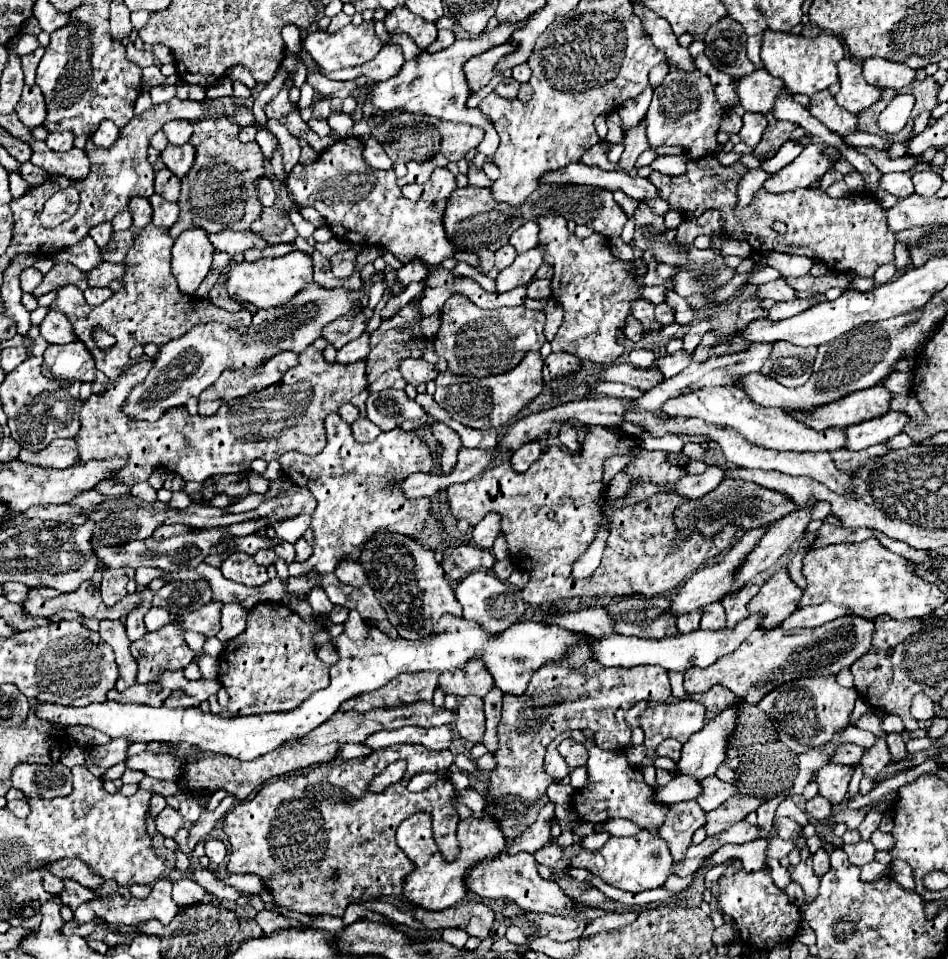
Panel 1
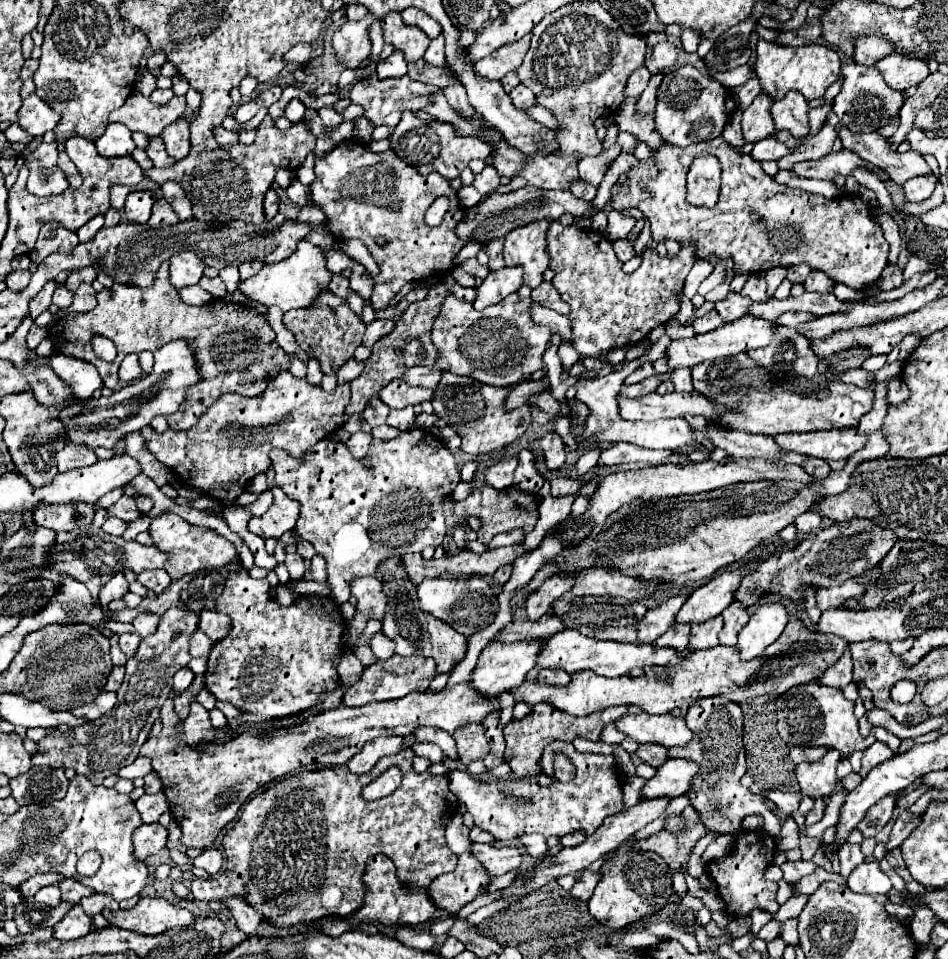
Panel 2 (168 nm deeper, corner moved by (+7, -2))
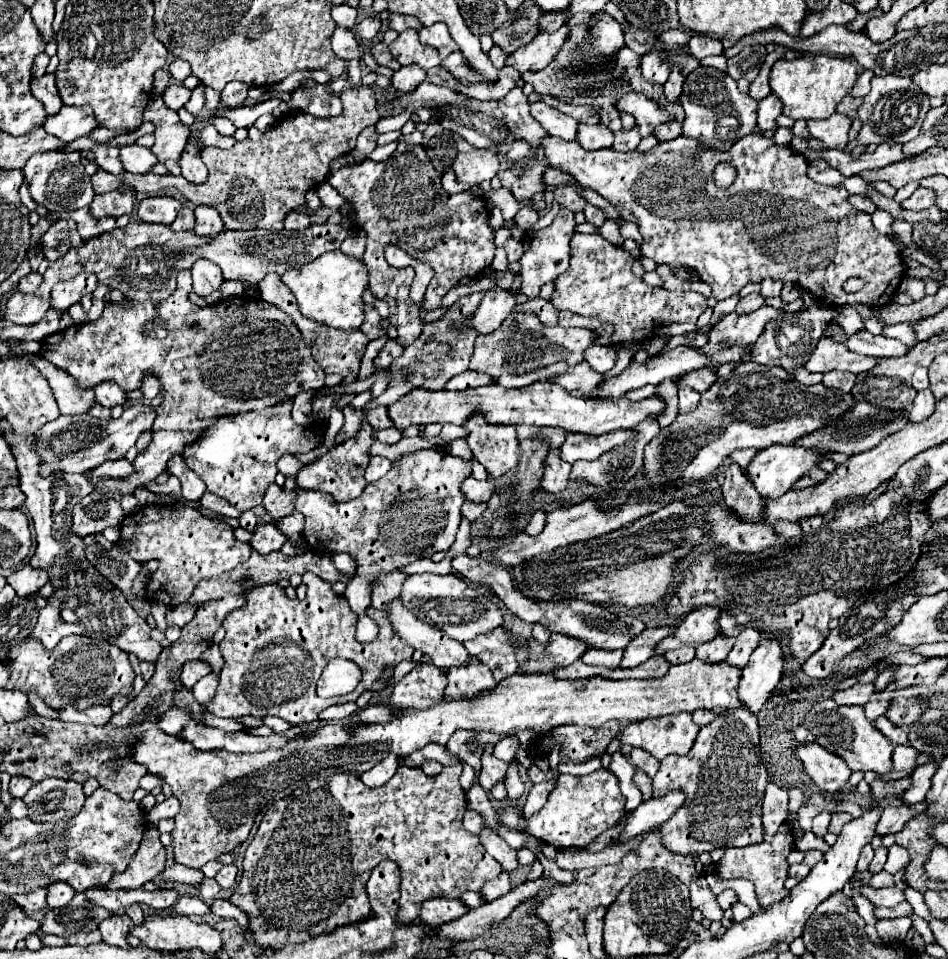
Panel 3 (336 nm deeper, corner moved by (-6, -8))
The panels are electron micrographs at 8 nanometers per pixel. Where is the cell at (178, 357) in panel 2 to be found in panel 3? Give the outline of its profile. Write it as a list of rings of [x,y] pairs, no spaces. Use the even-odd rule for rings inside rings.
[[[129,406],[125,408],[123,416],[119,420],[99,420],[93,418],[89,414],[83,416],[59,416],[57,420],[41,426],[35,432],[35,450],[41,458],[41,476],[49,476],[49,474],[57,474],[57,472],[79,472],[85,474],[93,468],[97,468],[99,464],[105,462],[105,456],[111,450],[115,450],[119,456],[125,456],[127,450],[131,446],[135,446],[135,440],[151,430],[155,420],[155,410],[151,406]]]

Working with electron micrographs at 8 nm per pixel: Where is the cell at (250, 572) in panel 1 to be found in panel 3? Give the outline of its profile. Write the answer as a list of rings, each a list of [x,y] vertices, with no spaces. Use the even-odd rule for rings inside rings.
[[[311,572],[303,574],[303,584],[307,584],[307,600],[303,602],[289,600],[285,590],[277,584],[265,584],[247,594],[249,604],[245,608],[229,614],[223,622],[227,636],[219,644],[225,666],[219,674],[217,694],[205,706],[207,712],[211,712],[213,706],[213,714],[221,718],[279,716],[295,726],[311,724],[317,722],[319,712],[327,706],[355,702],[367,690],[383,690],[387,682],[381,682],[381,672],[385,668],[395,668],[403,660],[411,660],[413,648],[397,636],[385,612],[375,608],[367,610],[367,616],[377,622],[379,634],[369,644],[357,642],[357,614],[349,608],[345,596],[335,594],[329,582]],[[333,658],[355,662],[361,668],[363,678],[353,692],[323,700],[317,696],[315,688],[323,668]]]

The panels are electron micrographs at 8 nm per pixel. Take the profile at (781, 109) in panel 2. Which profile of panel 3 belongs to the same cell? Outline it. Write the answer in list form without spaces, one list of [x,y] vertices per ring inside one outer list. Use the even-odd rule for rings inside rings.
[[[831,114],[825,120],[809,120],[809,134],[827,144],[827,148],[845,150],[849,144],[851,118],[845,114]]]

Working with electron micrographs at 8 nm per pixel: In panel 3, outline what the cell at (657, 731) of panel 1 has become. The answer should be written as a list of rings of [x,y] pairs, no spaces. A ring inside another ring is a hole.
[[[679,712],[631,722],[621,732],[621,742],[641,748],[657,760],[663,760],[669,754],[687,754],[697,738],[699,728],[701,726],[691,720],[689,712]]]

